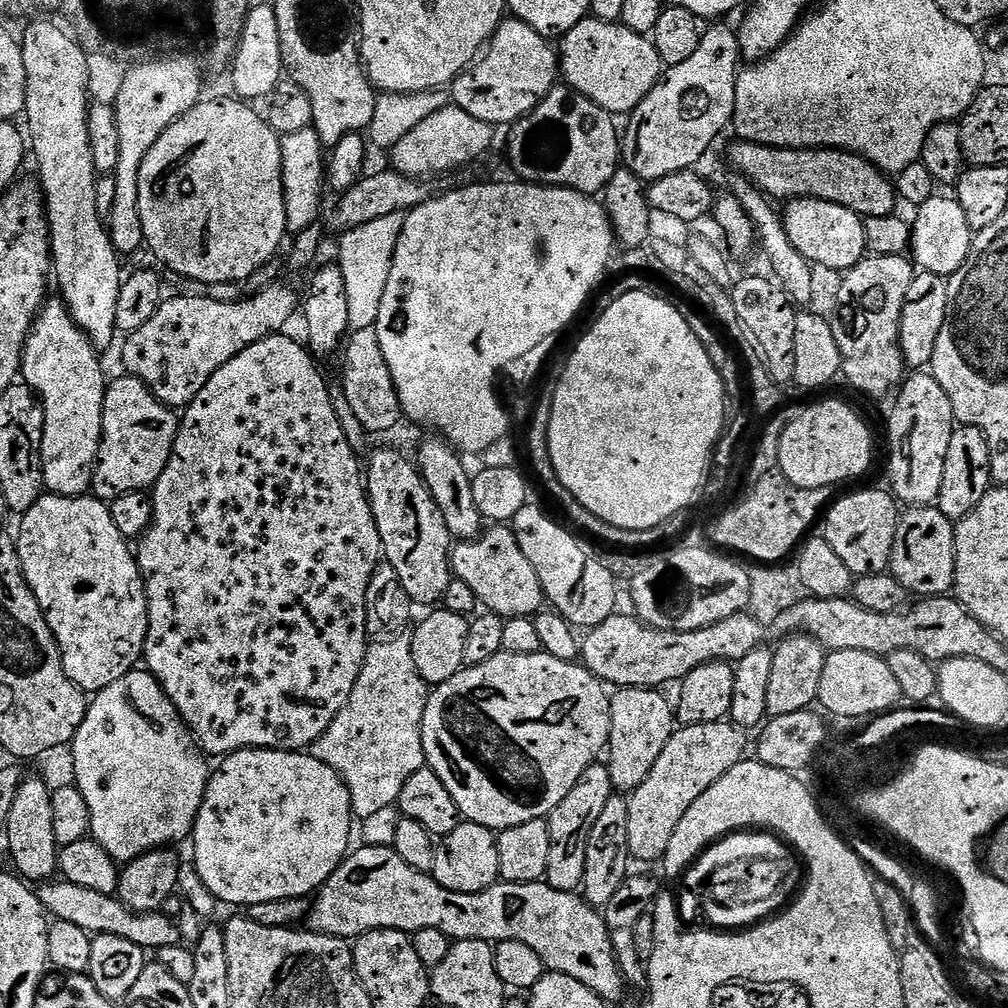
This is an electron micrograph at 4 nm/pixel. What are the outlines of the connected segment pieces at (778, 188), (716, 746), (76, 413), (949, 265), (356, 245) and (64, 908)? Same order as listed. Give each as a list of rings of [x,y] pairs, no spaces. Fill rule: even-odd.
[[[740,140],[729,150],[728,156],[732,168],[745,175],[767,197],[777,196],[781,202],[798,196],[818,198],[846,206],[861,218],[890,216],[897,211],[898,191],[889,173],[859,152],[845,152],[842,148],[771,148],[768,144]]]
[[[727,719],[719,720],[713,724],[686,724],[677,727],[675,731],[673,731],[670,742],[666,742],[662,754],[658,754],[658,758],[654,762],[650,774],[634,789],[631,795],[627,797],[628,825],[626,826],[626,834],[628,835],[628,850],[635,859],[654,862],[654,860],[659,861],[663,858],[666,854],[666,850],[670,846],[670,838],[674,838],[674,830],[678,830],[678,822],[682,822],[682,818],[686,818],[686,810],[690,810],[690,806],[694,806],[694,802],[698,802],[698,798],[702,798],[702,794],[706,794],[706,790],[710,790],[710,786],[714,786],[714,782],[718,782],[718,778],[722,778],[736,764],[745,759],[746,752],[744,752],[744,747],[747,746],[748,740],[744,736],[747,736],[745,729],[739,728],[738,725],[729,722]]]
[[[49,299],[36,317],[28,345],[24,348],[22,380],[35,388],[44,405],[44,433],[40,443],[40,461],[44,470],[44,486],[57,496],[83,496],[92,488],[92,479],[100,458],[100,439],[104,433],[104,368],[100,365],[101,353],[88,340],[88,335],[76,325],[63,299]]]
[[[937,194],[919,204],[915,209],[916,220],[911,221],[912,246],[910,256],[915,267],[945,278],[956,273],[966,262],[974,235],[970,222],[966,222],[966,210],[962,210],[959,200],[951,195],[948,196]]]
[[[405,213],[389,214],[378,222],[349,228],[340,240],[338,263],[342,278],[346,278],[346,311],[350,313],[349,329],[352,332],[375,328],[378,310],[382,310],[382,294],[386,294],[386,282],[390,282],[390,266],[394,262],[394,250],[402,234]]]
[[[49,878],[35,885],[34,891],[42,902],[45,913],[53,921],[74,922],[96,936],[121,936],[145,950],[159,950],[181,943],[182,937],[176,929],[177,921],[158,912],[132,912],[115,895],[98,894],[98,890],[86,890],[86,886],[74,886],[74,882],[63,878]]]

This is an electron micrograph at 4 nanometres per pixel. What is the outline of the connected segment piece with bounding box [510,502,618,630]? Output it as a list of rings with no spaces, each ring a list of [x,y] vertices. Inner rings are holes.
[[[525,504],[510,522],[518,538],[518,546],[522,546],[522,554],[530,558],[530,566],[534,566],[534,574],[538,574],[547,603],[555,611],[564,615],[577,629],[597,628],[614,614],[618,582],[612,577],[611,570],[586,545],[579,544],[562,525],[555,524],[534,504]]]

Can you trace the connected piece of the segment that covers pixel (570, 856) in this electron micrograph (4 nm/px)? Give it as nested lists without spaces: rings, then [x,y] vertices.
[[[597,762],[585,770],[582,778],[574,782],[574,790],[570,790],[570,794],[566,794],[566,798],[562,798],[559,806],[547,816],[552,841],[546,882],[551,888],[576,892],[581,887],[586,870],[587,840],[613,793],[611,767],[607,763]]]

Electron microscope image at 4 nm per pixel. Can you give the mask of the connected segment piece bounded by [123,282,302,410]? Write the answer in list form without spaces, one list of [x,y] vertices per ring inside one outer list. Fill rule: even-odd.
[[[285,282],[271,284],[266,290],[262,290],[253,296],[244,296],[236,301],[214,301],[206,296],[180,296],[173,295],[172,300],[165,299],[160,308],[138,330],[127,333],[124,344],[124,368],[129,376],[136,376],[150,391],[156,395],[163,404],[167,404],[173,410],[183,410],[210,382],[212,375],[230,358],[242,354],[254,342],[262,342],[267,336],[274,336],[285,331],[284,328],[292,320],[292,315],[297,315],[302,300],[290,285]]]

